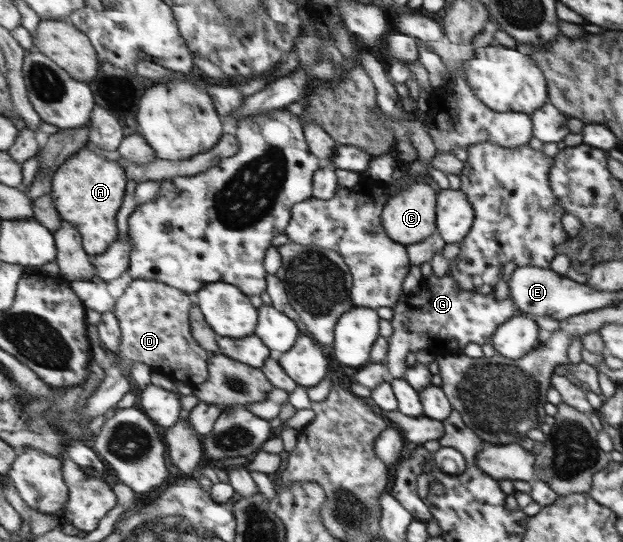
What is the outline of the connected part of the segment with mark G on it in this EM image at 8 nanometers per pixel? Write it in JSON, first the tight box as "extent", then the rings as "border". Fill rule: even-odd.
{"extent":[384,273,530,378],"border":[[[431,273],[429,277],[420,281],[416,292],[405,294],[402,300],[391,306],[393,315],[389,322],[393,331],[387,338],[387,357],[384,362],[388,370],[388,378],[403,378],[403,373],[407,369],[404,358],[410,348],[416,344],[412,340],[414,332],[422,332],[443,350],[460,352],[468,342],[479,345],[488,342],[496,328],[511,316],[530,316],[521,312],[521,309],[514,309],[514,306],[516,304],[509,296],[498,300],[492,292],[488,294],[470,292],[461,288],[456,279],[448,274],[440,277]]]}

